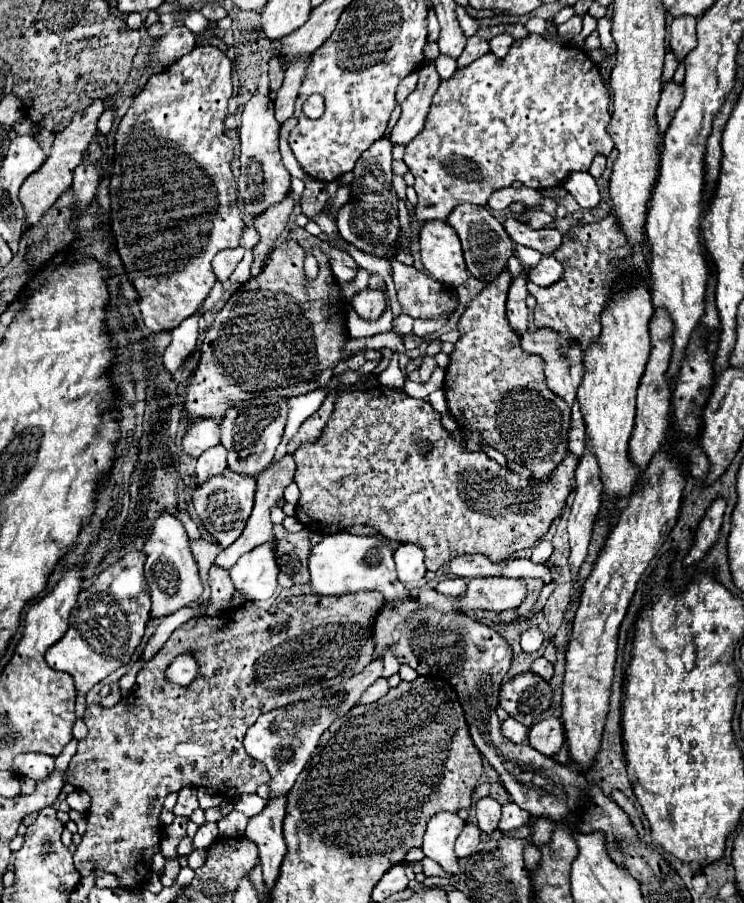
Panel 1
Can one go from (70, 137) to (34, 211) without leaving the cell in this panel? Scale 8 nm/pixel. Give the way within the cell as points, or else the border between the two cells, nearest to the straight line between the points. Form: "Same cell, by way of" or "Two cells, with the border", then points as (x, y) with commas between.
Same cell, by way of (41, 200)

